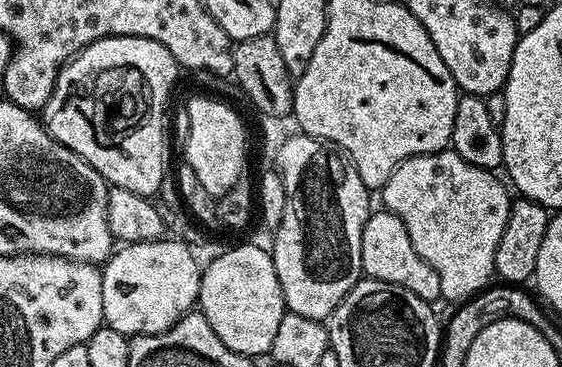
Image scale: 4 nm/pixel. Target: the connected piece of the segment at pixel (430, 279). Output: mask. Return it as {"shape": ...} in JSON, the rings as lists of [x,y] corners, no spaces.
{"shape":[[[374,210],[363,225],[361,270],[368,278],[399,285],[430,305],[441,299],[439,273],[435,273],[435,269],[431,269],[431,265],[415,253],[415,245],[411,245],[411,237],[407,237],[407,225],[403,225],[403,221],[390,211]]]}

